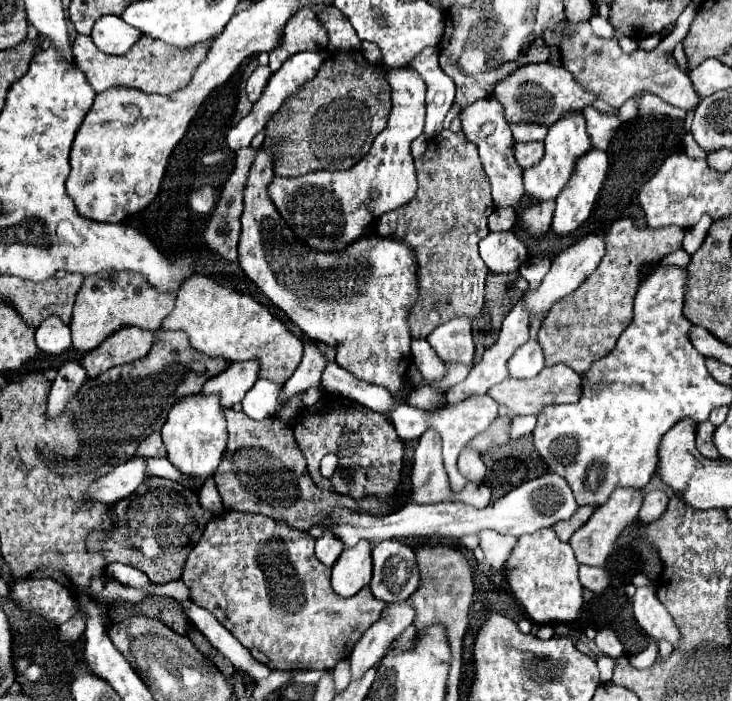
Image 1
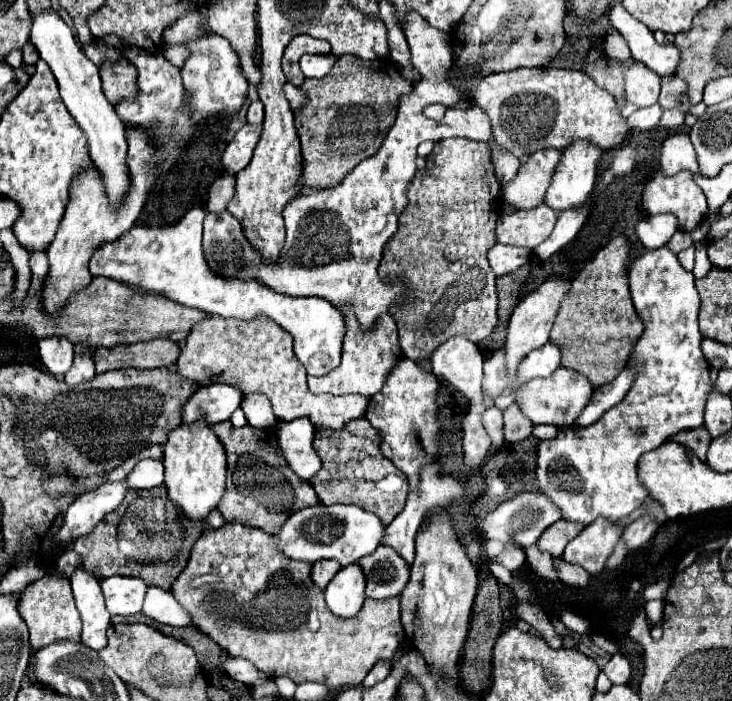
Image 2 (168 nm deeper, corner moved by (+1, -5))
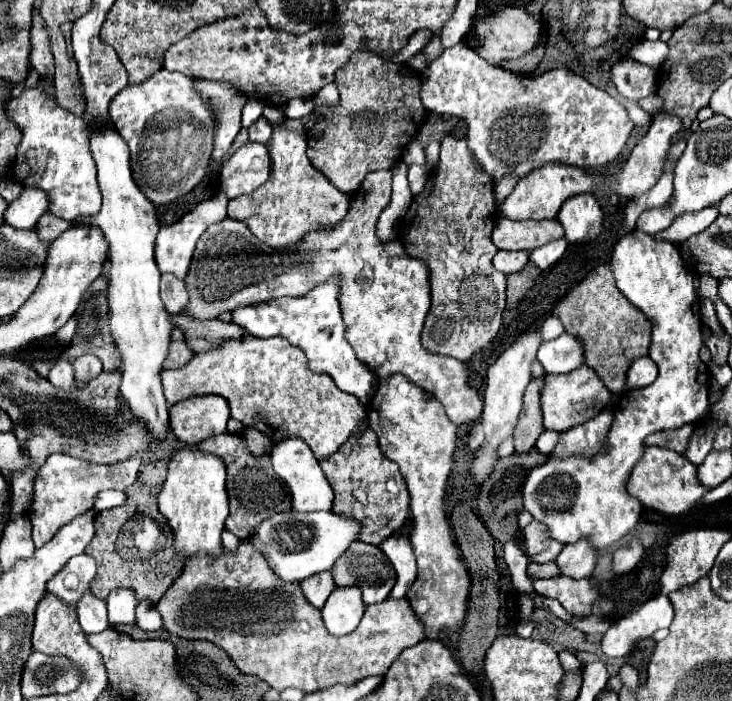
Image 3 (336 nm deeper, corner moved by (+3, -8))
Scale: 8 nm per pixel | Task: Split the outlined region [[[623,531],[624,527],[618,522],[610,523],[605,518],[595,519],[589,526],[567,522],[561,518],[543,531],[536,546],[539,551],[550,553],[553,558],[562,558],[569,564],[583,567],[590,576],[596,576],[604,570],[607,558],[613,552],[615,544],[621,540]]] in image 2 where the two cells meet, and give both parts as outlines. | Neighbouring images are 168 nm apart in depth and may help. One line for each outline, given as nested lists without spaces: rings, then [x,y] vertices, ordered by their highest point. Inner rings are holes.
[[[561,518],[543,531],[536,546],[539,551],[550,553],[553,558],[562,558],[567,544],[577,537],[583,529],[584,526],[574,522],[567,522]]]
[[[598,518],[584,526],[581,533],[567,544],[562,559],[569,564],[583,567],[590,576],[600,574],[615,544],[622,538],[624,527]]]

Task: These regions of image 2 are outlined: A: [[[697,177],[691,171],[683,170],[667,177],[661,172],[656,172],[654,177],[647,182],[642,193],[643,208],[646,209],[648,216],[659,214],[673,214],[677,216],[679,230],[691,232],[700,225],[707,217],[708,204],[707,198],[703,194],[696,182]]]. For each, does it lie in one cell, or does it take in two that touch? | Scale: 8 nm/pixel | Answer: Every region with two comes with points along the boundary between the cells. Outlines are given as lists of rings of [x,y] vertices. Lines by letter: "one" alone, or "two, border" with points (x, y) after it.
A: one

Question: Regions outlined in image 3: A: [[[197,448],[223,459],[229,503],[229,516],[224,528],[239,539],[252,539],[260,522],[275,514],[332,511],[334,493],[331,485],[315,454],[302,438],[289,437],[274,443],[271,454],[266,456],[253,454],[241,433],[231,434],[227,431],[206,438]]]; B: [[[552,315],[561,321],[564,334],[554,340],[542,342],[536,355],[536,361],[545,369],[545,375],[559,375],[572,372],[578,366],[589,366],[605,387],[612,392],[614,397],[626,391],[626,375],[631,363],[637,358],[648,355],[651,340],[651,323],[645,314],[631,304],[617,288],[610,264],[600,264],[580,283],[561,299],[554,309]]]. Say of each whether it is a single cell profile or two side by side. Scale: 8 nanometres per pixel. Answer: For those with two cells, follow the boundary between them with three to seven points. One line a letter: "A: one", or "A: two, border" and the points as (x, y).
A: two, border (270, 455), (272, 468), (286, 483), (291, 497), (292, 510)
B: two, border (564, 333), (569, 333), (581, 343), (584, 364)

